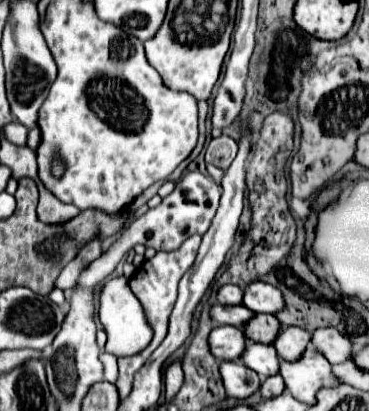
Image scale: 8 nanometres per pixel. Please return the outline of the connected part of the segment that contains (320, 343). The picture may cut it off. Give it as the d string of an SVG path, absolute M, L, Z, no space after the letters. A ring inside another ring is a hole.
M335 327L313 331L311 341L317 347L317 351L321 351L327 357L327 361L333 365L353 359L350 339L346 335L341 335Z

